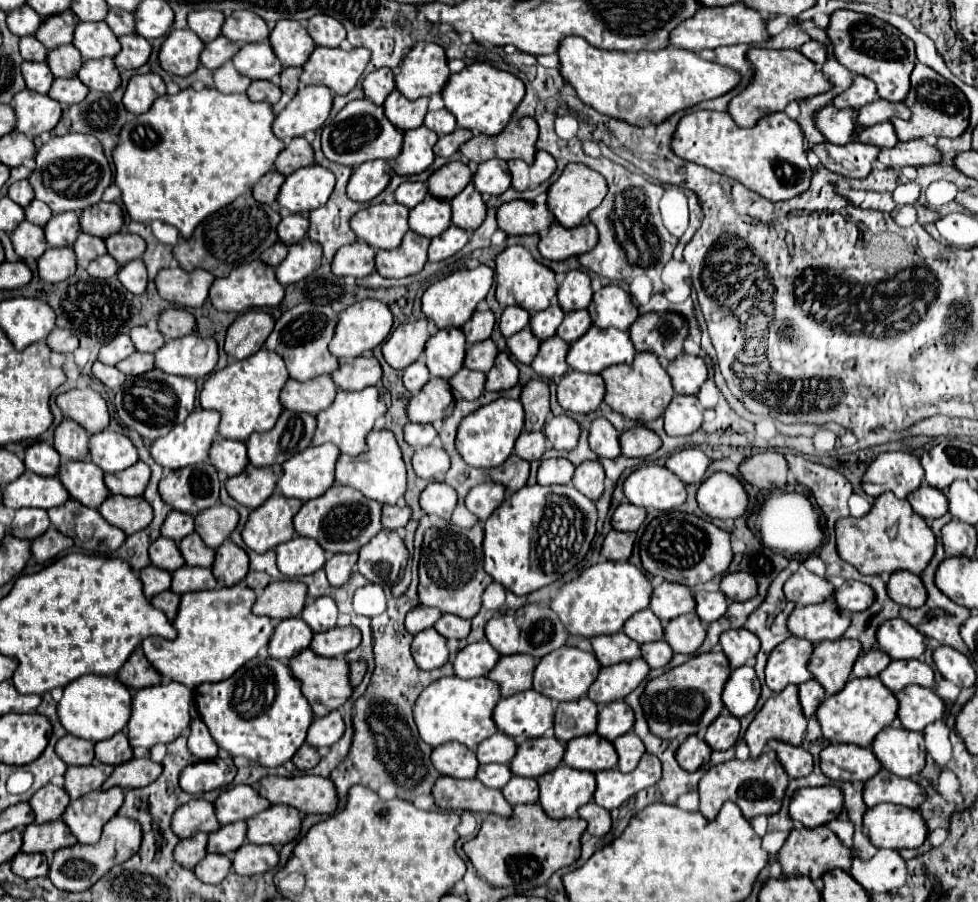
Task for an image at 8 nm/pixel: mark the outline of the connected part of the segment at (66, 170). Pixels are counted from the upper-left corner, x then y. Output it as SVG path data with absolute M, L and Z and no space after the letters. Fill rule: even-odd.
M69 133L63 137L51 137L35 155L37 167L29 177L35 197L45 201L53 213L83 211L101 201L103 191L111 183L109 161L103 153L101 143L83 133Z

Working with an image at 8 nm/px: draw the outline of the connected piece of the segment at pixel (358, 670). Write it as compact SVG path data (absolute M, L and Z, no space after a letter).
M355 661L355 663L351 663L351 683L353 683L355 687L363 681L365 671L367 671L367 663L365 663L365 661Z

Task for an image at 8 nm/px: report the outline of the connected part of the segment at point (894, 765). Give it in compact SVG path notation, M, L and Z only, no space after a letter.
M891 725L875 737L873 753L887 771L907 779L923 771L927 757L923 733L907 731L899 725Z

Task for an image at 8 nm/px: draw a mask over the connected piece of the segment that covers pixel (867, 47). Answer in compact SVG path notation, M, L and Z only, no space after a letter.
M849 9L833 11L825 31L833 43L835 59L849 71L875 81L879 97L887 101L903 101L907 97L909 75L915 67L915 47L909 37L877 17L855 13Z

